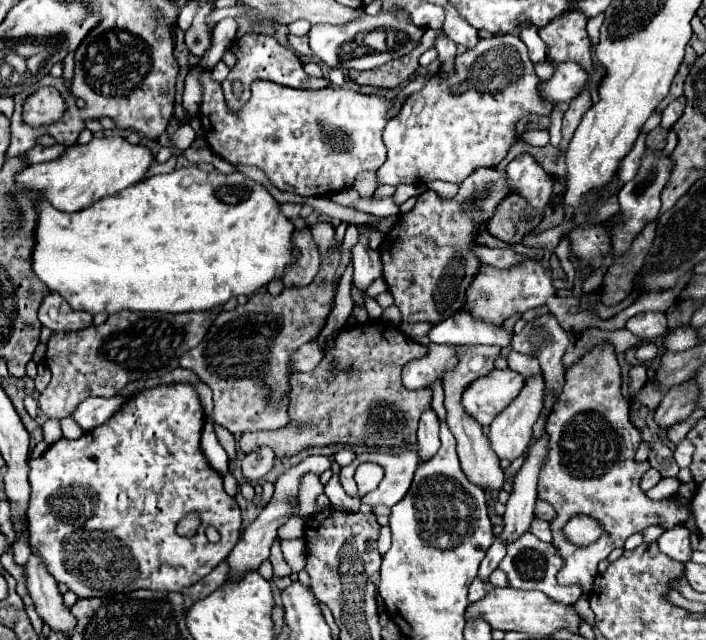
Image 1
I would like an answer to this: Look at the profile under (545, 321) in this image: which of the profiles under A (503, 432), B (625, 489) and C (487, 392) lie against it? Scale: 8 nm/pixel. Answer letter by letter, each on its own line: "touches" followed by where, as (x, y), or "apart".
A: touches (544, 381)
B: touches (563, 384)
C: apart

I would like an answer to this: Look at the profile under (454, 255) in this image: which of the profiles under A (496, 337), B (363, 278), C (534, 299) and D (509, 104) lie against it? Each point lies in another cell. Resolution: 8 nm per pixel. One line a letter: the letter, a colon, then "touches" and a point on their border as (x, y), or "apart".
A: touches (447, 316)
B: touches (381, 262)
C: touches (469, 285)
D: touches (473, 171)

